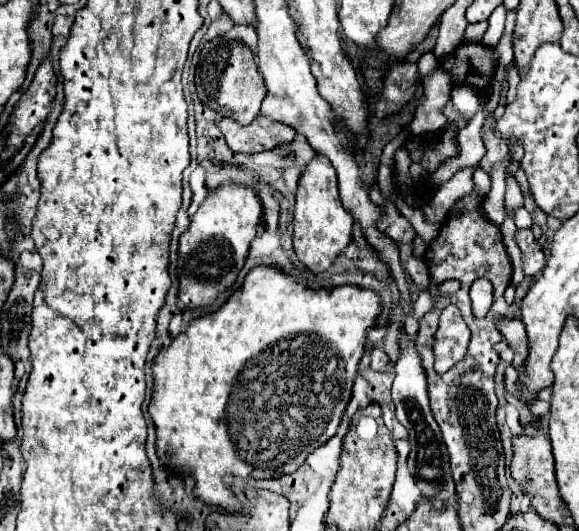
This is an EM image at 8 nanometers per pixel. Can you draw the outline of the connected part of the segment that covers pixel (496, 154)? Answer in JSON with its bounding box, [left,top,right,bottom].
[481,114,509,172]

